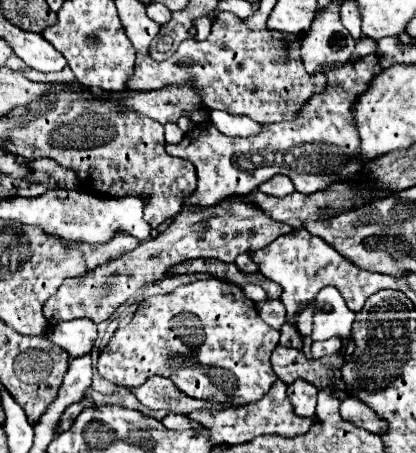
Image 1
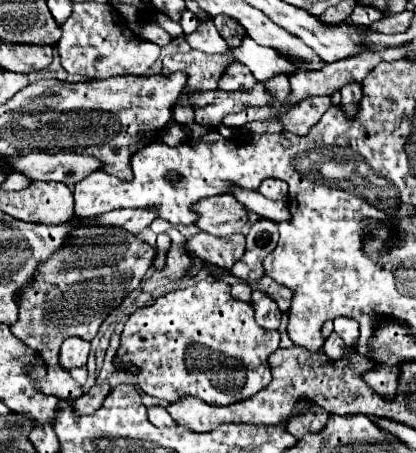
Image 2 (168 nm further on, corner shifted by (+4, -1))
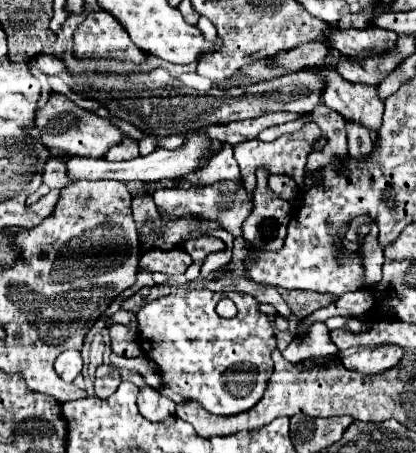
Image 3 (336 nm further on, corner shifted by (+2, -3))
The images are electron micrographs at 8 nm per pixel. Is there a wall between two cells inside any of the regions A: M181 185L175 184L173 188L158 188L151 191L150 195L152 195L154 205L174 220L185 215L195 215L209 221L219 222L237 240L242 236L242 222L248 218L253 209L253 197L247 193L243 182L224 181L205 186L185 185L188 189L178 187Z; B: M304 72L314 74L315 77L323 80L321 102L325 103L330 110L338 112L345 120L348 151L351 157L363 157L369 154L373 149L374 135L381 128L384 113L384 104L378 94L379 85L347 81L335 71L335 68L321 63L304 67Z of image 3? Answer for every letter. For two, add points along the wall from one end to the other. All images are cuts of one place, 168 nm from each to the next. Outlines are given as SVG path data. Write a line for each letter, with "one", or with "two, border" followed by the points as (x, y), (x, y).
A: one
B: two, border (345, 120), (360, 122), (373, 135)

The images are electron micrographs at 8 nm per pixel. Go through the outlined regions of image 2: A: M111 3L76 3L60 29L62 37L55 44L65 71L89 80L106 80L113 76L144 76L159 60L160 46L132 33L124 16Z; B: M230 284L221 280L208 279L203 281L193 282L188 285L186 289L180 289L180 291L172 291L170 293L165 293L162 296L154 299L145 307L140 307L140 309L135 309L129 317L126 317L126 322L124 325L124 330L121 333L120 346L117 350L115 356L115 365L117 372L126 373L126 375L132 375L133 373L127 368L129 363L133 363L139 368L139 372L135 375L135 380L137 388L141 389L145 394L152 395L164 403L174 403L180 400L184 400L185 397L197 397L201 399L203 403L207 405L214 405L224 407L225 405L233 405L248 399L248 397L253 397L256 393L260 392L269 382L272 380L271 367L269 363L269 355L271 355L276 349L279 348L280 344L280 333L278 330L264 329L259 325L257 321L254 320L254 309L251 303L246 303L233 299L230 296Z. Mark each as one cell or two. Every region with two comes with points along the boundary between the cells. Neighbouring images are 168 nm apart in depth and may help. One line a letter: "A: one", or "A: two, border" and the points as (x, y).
A: one
B: one

